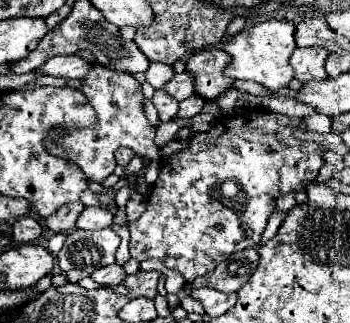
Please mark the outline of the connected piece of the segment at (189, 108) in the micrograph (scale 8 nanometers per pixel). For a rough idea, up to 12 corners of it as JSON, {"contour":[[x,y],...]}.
{"contour":[[190,96],[180,102],[178,118],[202,112],[206,100]]}

